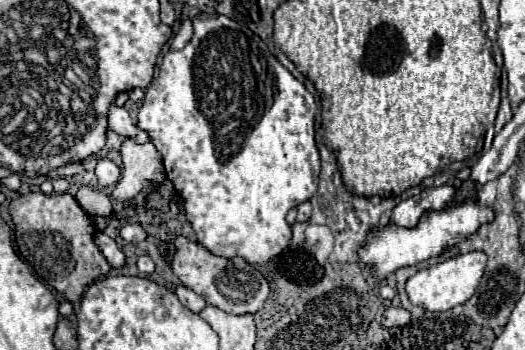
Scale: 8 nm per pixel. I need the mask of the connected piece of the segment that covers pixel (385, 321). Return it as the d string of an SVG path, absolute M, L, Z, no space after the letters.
M394 306L386 308L384 314L382 314L382 320L380 320L380 324L382 324L384 328L406 326L408 322L410 322L410 312L404 310L404 308L394 308Z

